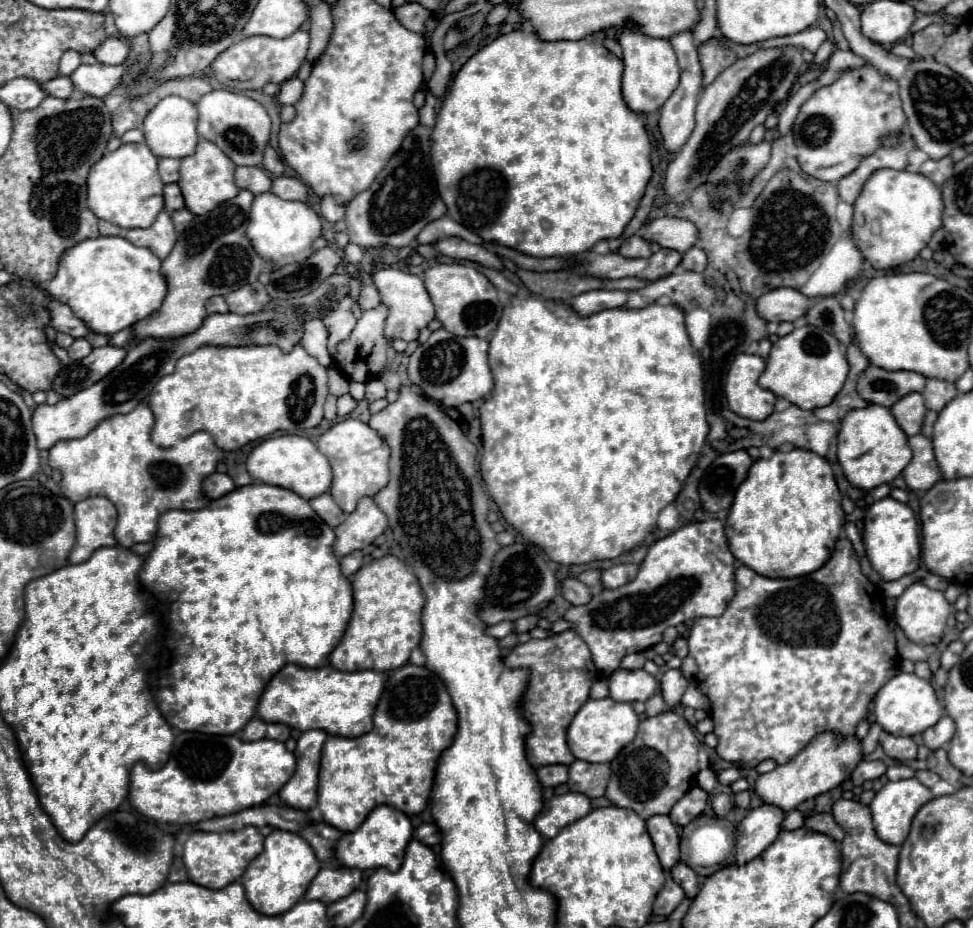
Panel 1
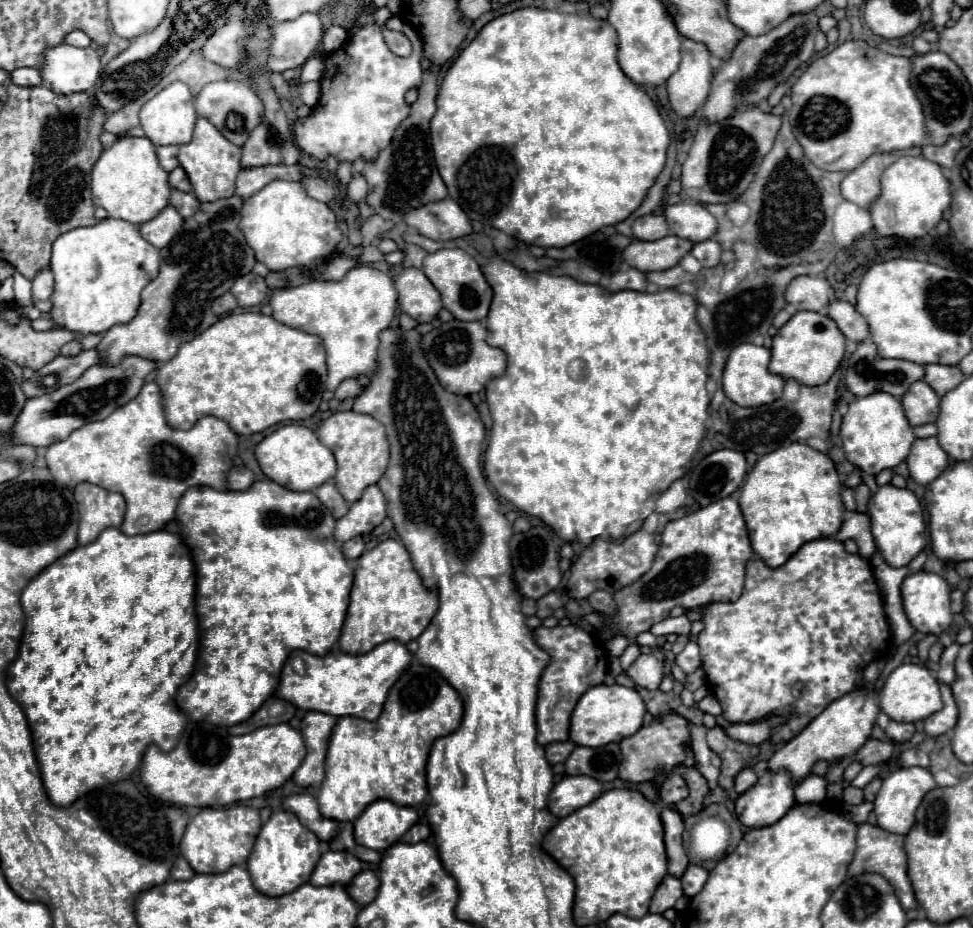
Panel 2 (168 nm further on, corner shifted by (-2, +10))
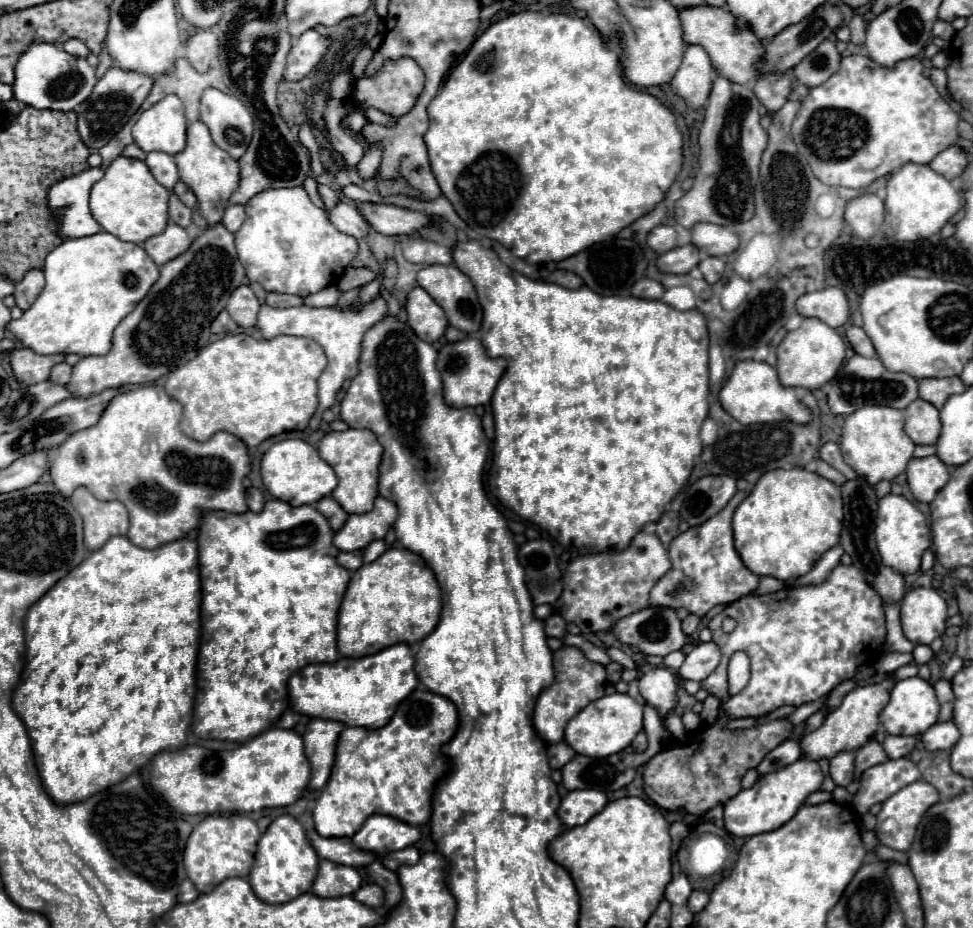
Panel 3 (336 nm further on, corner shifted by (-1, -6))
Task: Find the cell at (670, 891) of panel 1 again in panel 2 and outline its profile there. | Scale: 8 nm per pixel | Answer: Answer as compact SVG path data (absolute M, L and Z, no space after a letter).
M667 874L663 878L663 882L659 884L653 900L651 900L651 906L649 906L649 912L665 912L669 908L675 906L675 902L683 896L683 890L681 890L681 880L677 876L671 876Z

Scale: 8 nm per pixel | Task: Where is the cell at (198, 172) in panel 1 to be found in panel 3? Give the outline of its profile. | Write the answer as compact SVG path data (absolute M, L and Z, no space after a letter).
M202 122L188 124L186 148L182 152L178 152L174 158L176 158L180 180L186 182L190 186L190 190L196 194L200 214L204 216L208 226L220 224L222 212L228 206L226 200L230 198L230 192L234 192L234 188L238 188L238 162L228 152L222 152L222 148L218 148L212 142L210 132L208 132L206 124L202 124Z

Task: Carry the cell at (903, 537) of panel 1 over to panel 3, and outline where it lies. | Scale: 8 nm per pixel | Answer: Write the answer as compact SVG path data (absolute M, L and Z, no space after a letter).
M886 494L878 502L878 516L876 516L876 544L884 564L890 564L900 574L914 574L920 570L920 558L924 550L930 546L930 528L926 516L904 496Z

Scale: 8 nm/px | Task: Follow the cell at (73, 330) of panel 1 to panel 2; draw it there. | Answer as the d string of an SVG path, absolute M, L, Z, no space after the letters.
M41 270L33 280L33 302L35 308L39 308L43 314L51 312L51 294L53 294L53 274L51 270Z

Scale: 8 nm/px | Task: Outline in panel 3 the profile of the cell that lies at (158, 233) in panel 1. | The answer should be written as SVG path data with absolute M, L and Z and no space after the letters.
M168 222L166 230L162 234L152 236L150 240L144 242L144 250L156 264L166 264L172 258L186 252L186 248L190 248L190 244L192 244L190 234L182 226Z

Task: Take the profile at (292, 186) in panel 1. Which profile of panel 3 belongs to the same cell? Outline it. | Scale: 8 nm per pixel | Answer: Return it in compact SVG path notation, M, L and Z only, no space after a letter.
M340 202L336 208L332 208L330 210L330 220L340 232L344 232L348 236L354 236L358 240L364 238L370 230L368 222L362 218L362 214L350 202Z

